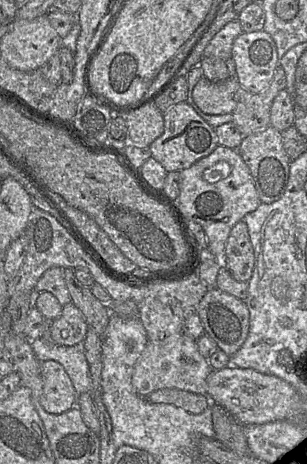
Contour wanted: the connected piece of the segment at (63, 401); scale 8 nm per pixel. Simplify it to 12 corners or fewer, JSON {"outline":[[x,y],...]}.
{"outline":[[41,362],[40,403],[52,414],[74,407],[78,394],[64,367]]}

